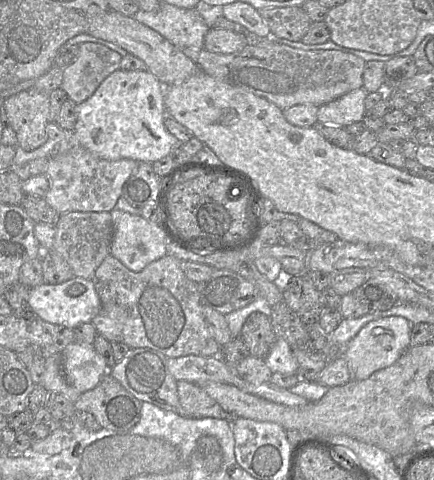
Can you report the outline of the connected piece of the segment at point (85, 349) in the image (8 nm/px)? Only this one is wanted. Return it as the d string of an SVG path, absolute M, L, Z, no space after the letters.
M74 341L62 350L61 357L66 379L81 394L95 388L103 376L108 373L105 358L95 350L94 345L83 345Z

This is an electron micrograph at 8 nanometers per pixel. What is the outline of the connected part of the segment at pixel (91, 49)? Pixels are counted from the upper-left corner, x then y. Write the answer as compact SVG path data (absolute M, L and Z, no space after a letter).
M93 42L79 45L74 63L63 70L61 88L76 104L87 100L111 73L120 69L121 55Z

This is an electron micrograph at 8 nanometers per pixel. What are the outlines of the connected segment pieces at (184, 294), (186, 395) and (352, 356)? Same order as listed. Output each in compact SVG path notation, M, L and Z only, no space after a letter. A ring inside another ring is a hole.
M168 253L162 258L149 263L140 272L129 270L112 254L106 256L96 269L92 282L101 301L101 309L93 318L92 324L98 334L110 342L121 342L130 349L150 348L167 358L187 355L217 356L220 345L212 336L205 321L197 283L187 278L182 261L174 254Z
M177 381L179 402L184 415L195 418L227 419L230 416L200 386L188 381Z
M401 316L384 317L366 324L344 347L351 380L365 380L374 372L393 365L410 347L412 323Z

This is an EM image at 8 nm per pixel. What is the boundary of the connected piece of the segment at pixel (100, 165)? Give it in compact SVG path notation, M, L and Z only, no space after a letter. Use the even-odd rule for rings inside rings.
M71 133L63 143L58 144L49 157L44 174L49 182L44 196L46 202L59 214L73 211L111 212L122 196L124 184L139 163L131 159L101 159L77 143Z

